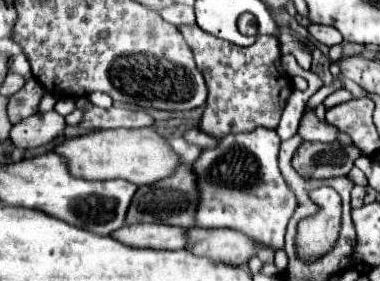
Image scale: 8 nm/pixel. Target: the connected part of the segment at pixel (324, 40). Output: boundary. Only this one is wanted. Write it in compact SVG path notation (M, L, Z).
M311 24L307 30L309 30L309 34L311 34L315 40L319 40L319 42L321 42L321 44L325 44L325 46L333 46L333 44L341 44L341 42L343 42L343 38L341 38L339 30L337 30L337 28L333 28L333 26Z

